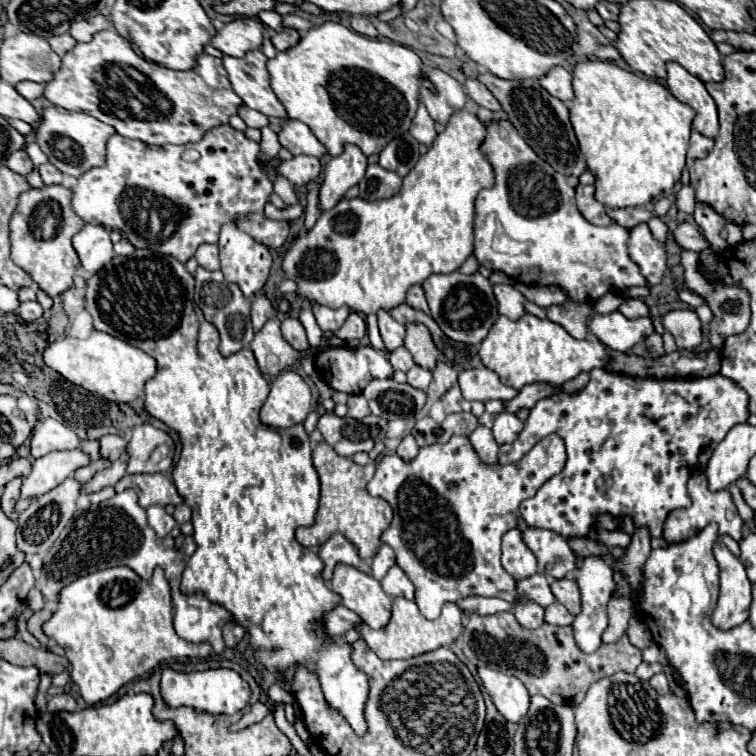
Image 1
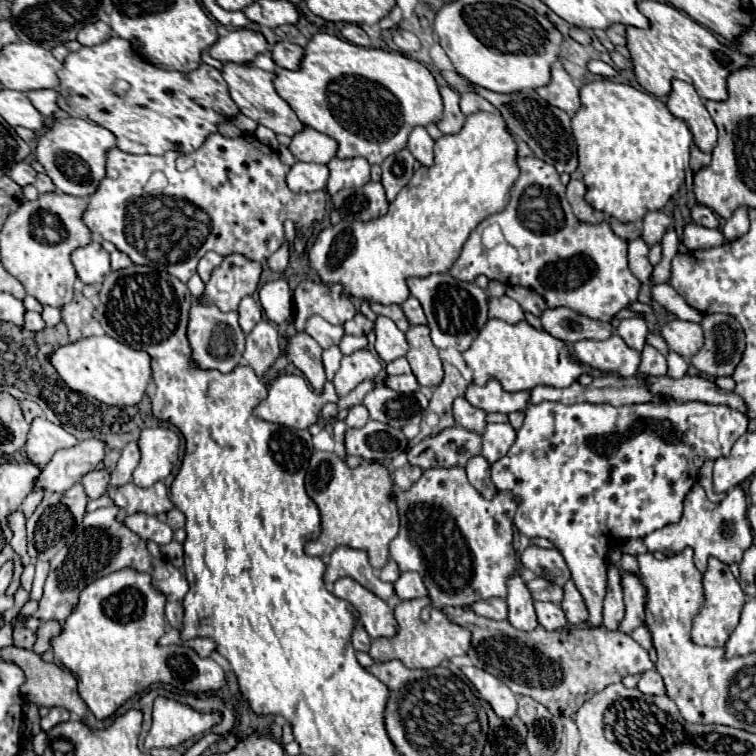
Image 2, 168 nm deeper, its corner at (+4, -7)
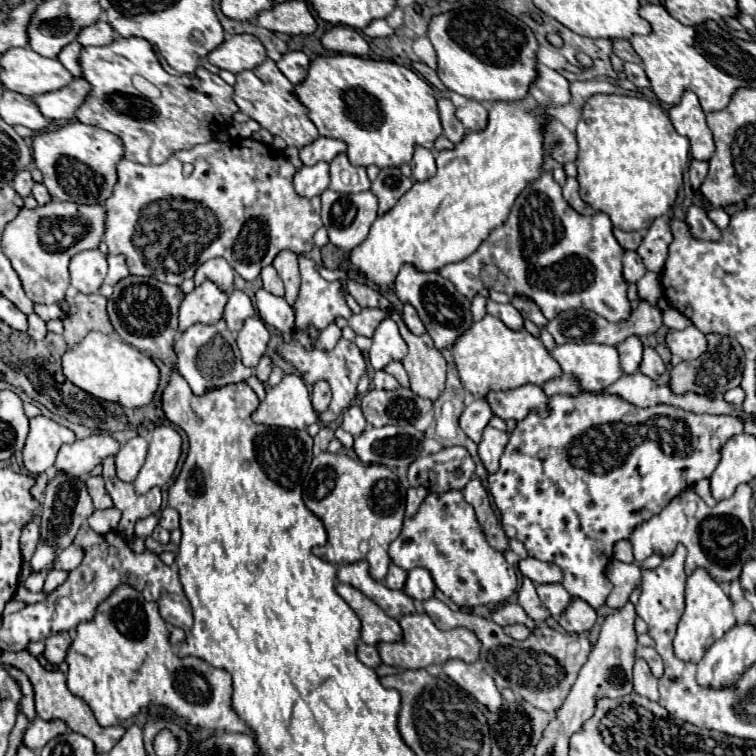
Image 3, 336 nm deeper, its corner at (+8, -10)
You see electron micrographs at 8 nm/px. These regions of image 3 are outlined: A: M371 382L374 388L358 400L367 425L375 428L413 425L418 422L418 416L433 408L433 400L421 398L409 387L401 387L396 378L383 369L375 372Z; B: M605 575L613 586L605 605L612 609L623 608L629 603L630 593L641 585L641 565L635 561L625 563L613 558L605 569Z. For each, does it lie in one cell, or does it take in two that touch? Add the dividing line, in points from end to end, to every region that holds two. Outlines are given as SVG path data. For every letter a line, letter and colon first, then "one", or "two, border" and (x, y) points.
A: two, border (401, 387), (391, 390), (373, 389)
B: one

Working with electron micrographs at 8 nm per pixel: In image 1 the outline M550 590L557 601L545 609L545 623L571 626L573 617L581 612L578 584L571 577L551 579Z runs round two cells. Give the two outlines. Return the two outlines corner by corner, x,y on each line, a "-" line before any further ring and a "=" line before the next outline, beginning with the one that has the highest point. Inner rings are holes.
574,578
551,579
550,590
558,603
565,606
566,610
573,614
573,617
581,612
579,586
=
556,601
545,609
545,623
555,626
571,626
573,624
573,614
570,614
565,606

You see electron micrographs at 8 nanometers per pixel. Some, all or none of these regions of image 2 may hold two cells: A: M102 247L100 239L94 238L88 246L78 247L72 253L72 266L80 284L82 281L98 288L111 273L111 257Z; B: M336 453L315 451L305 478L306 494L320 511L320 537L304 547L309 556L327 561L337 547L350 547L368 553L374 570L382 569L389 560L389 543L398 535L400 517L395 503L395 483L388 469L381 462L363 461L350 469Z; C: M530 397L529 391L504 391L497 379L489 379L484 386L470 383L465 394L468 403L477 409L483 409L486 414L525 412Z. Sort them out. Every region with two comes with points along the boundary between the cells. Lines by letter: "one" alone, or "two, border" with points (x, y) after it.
A: one
B: one
C: one

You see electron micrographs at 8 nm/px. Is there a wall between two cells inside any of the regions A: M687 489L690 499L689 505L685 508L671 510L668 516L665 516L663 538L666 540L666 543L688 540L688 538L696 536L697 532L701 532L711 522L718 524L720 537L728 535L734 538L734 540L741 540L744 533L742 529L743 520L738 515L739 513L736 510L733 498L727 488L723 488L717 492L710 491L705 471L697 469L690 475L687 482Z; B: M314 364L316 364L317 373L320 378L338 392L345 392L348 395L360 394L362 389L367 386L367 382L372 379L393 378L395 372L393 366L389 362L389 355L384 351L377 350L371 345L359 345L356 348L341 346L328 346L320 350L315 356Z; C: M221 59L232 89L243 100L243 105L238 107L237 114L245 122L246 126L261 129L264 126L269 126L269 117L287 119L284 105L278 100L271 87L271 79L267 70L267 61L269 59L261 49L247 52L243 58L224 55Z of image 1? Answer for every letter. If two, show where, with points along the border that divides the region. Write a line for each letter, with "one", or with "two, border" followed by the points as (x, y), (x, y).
A: one
B: one
C: two, border (243, 105), (245, 104), (261, 111), (268, 117)

